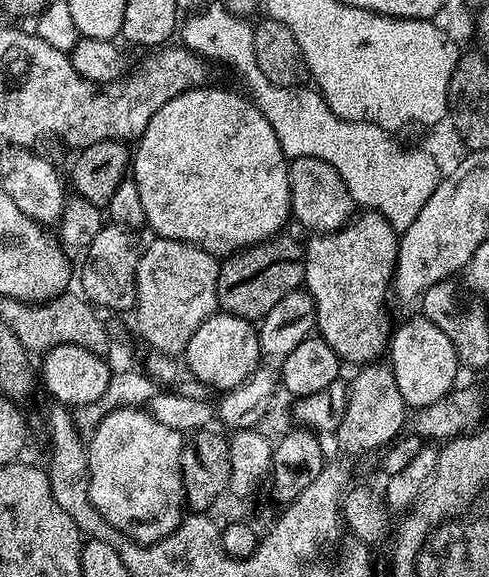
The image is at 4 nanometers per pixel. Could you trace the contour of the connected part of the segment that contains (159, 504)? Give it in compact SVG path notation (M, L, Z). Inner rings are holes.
M118 408L104 415L86 440L89 491L105 521L136 543L156 543L182 521L185 514L181 453L184 432L161 425L146 409Z

